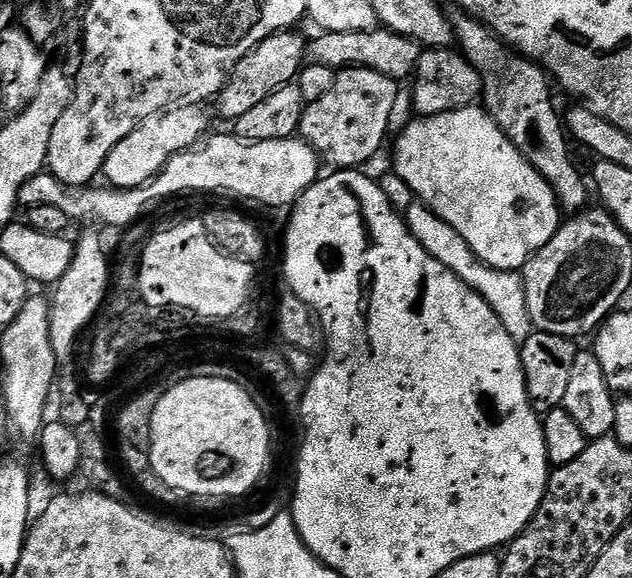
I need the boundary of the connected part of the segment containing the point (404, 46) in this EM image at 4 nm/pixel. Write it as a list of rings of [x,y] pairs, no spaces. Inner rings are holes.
[[[378,26],[371,32],[363,30],[321,32],[311,40],[307,48],[308,55],[314,64],[322,64],[334,70],[340,70],[346,66],[370,68],[381,74],[387,74],[392,80],[398,82],[404,81],[404,76],[414,75],[422,51],[423,45],[417,40],[390,32],[384,26]]]

